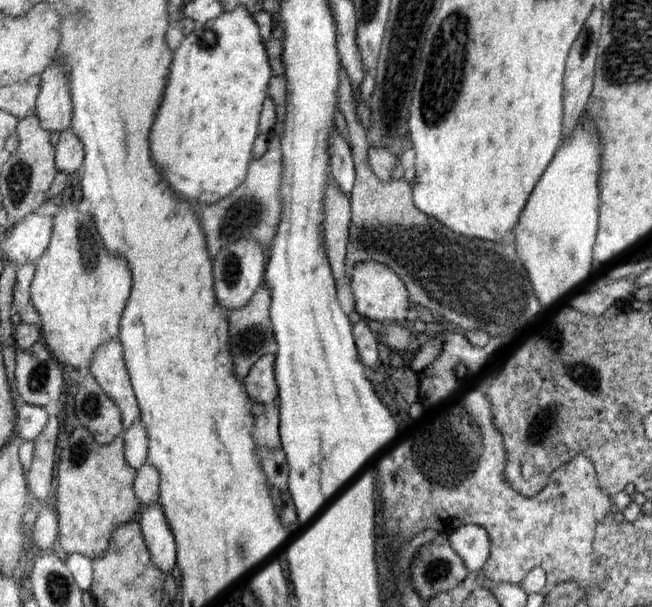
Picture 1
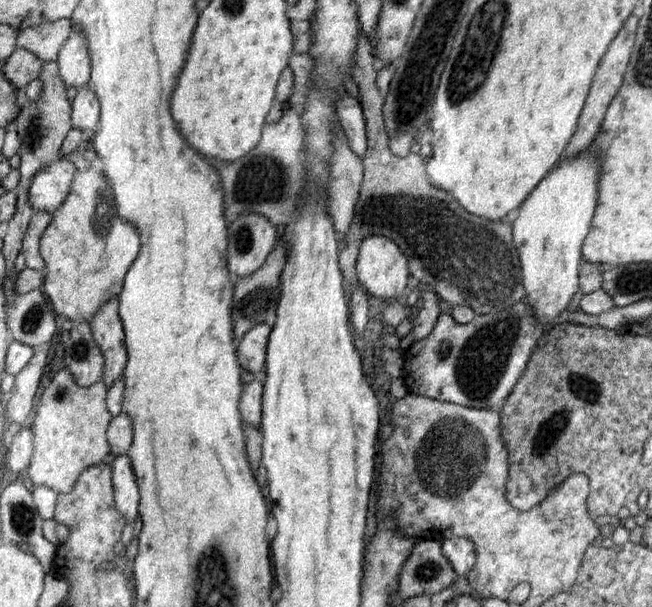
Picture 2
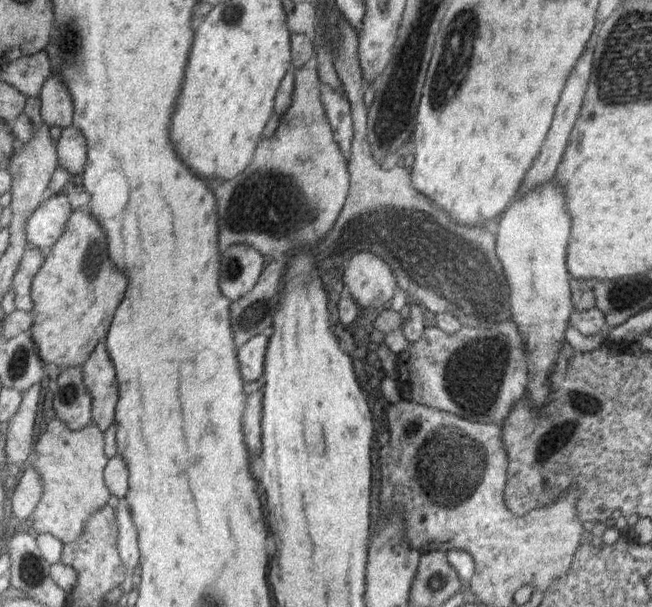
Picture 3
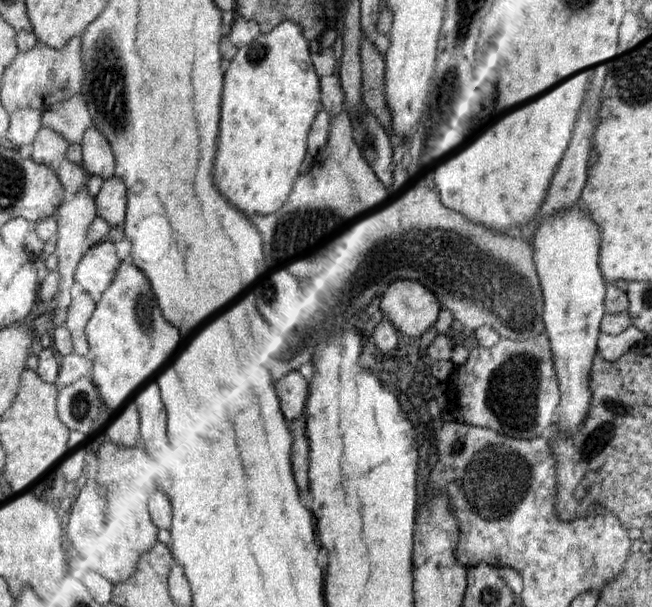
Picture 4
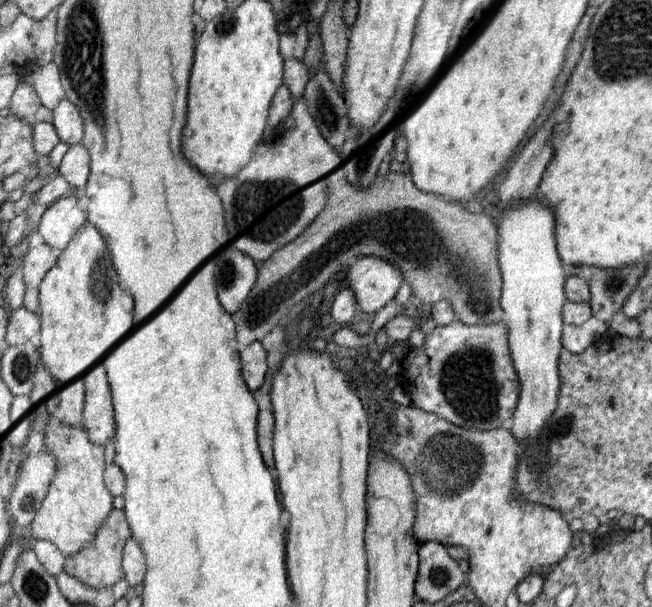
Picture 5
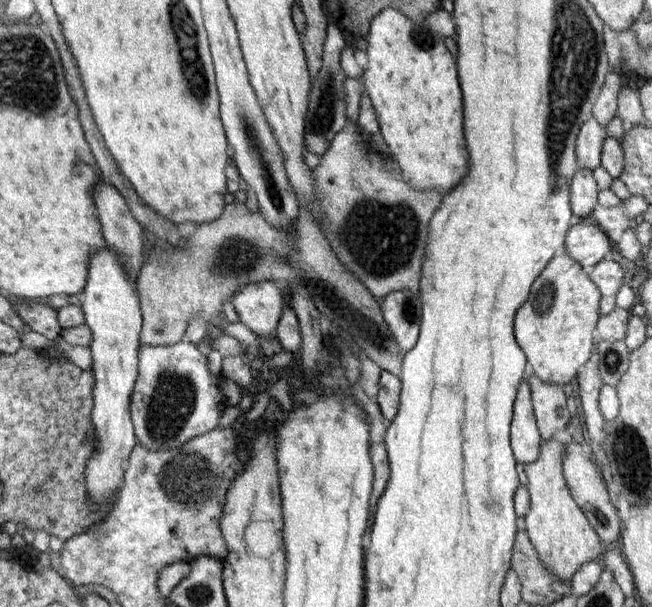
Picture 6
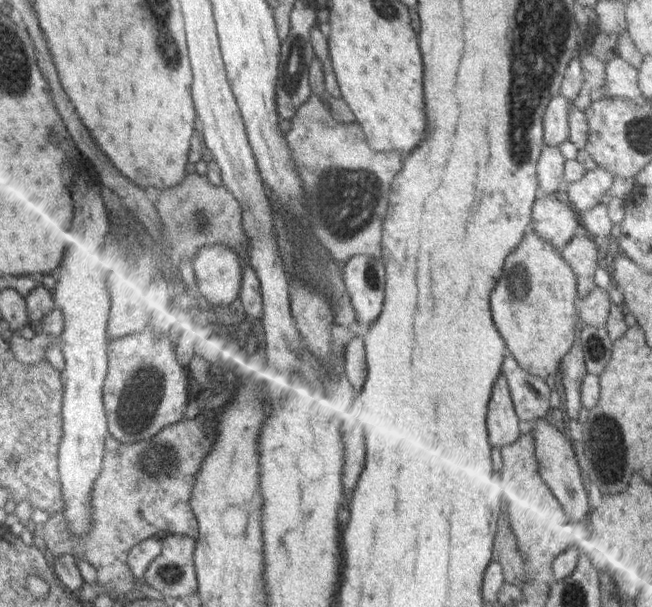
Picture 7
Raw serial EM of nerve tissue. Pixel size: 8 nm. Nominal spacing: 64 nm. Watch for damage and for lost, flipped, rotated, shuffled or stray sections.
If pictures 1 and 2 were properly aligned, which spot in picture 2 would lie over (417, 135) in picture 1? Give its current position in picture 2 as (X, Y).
(436, 117)

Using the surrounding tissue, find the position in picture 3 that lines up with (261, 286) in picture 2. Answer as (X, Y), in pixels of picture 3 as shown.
(251, 303)

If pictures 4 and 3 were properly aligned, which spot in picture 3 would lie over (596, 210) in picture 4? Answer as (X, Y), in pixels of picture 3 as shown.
(562, 208)

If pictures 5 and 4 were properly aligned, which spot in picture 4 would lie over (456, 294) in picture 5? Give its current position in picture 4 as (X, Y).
(500, 313)

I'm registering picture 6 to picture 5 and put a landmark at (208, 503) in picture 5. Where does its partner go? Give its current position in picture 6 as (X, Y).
(442, 531)

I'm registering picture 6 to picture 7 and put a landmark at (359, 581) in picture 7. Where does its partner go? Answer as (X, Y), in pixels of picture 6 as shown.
(377, 600)

